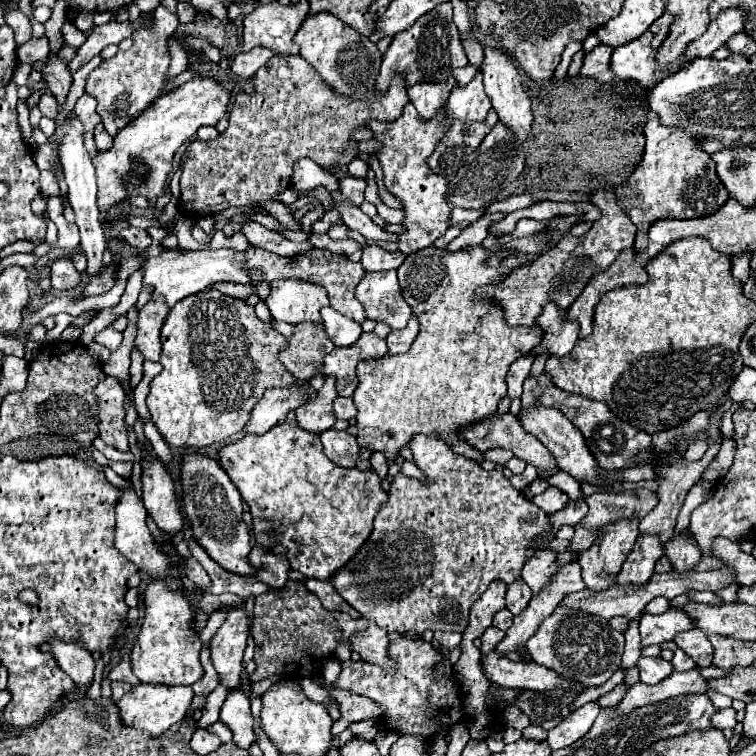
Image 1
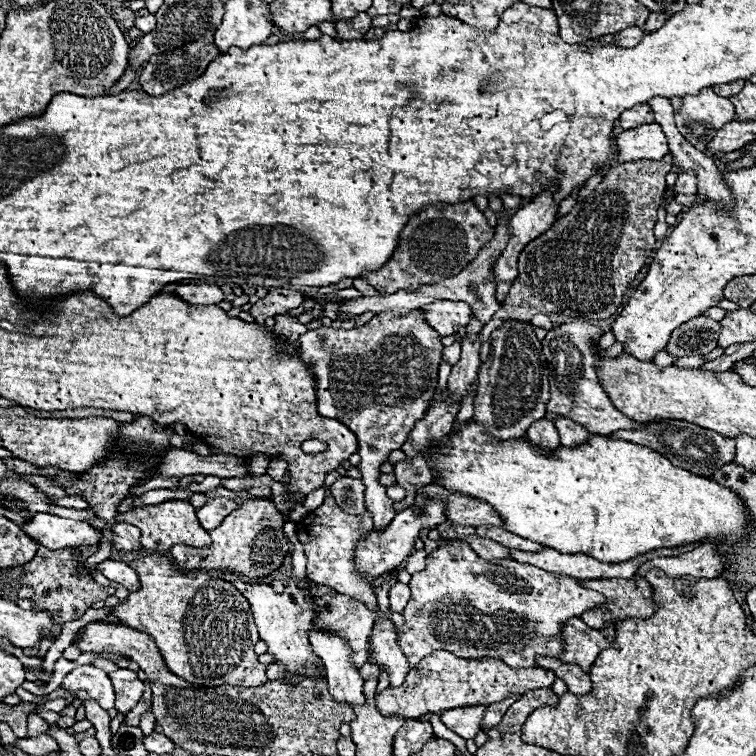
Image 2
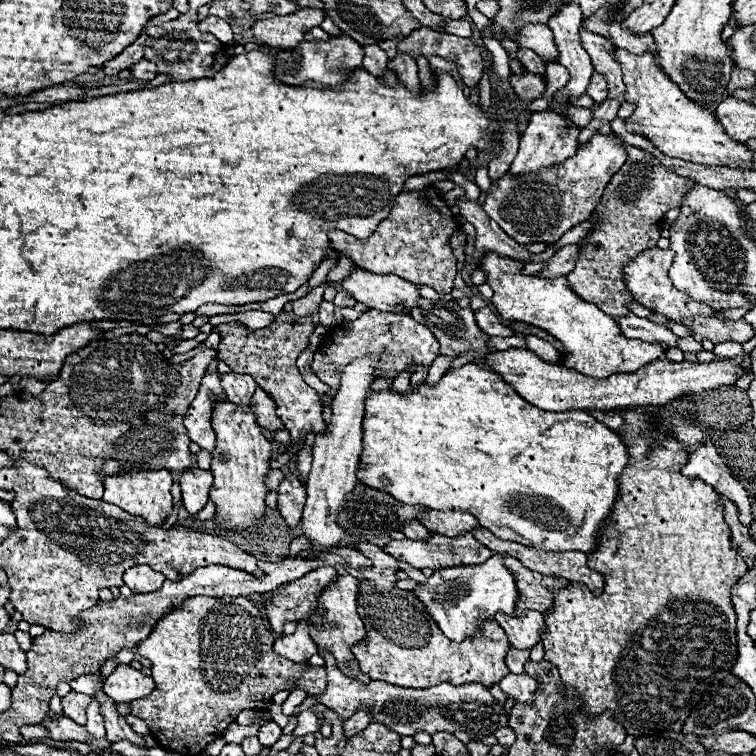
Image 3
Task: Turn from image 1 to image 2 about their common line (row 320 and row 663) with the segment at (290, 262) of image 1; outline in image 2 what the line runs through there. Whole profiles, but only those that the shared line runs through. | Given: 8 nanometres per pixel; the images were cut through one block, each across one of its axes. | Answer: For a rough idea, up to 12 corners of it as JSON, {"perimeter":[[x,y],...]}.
{"perimeter":[[346,594],[320,596],[316,626],[346,638],[360,668],[374,612]]}

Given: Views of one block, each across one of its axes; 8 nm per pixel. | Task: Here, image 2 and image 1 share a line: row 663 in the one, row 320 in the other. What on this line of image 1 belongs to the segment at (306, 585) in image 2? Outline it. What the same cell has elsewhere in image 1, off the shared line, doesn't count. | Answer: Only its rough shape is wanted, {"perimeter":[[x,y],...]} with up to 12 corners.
{"perimeter":[[332,306],[322,308],[326,334],[336,346],[356,344],[362,328]]}

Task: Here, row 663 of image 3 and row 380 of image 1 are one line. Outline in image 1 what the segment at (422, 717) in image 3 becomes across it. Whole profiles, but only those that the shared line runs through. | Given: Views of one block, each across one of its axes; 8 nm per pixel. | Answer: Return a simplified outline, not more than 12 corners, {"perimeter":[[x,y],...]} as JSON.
{"perimeter":[[336,380],[326,382],[316,398],[296,410],[302,430],[322,434],[332,428]]}

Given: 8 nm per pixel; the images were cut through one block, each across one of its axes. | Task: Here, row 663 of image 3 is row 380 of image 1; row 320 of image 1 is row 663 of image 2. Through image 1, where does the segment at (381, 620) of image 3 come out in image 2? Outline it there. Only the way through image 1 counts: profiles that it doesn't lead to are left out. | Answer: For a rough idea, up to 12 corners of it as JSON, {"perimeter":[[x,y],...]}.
{"perimeter":[[432,652],[398,688],[384,716],[418,718],[550,688],[554,672],[498,658]]}

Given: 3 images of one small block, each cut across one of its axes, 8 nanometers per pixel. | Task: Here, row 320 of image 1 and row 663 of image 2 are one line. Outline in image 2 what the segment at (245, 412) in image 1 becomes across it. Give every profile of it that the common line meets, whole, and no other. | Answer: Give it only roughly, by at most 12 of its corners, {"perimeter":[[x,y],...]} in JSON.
{"perimeter":[[162,554],[112,614],[154,636],[172,674],[262,686],[250,604]]}

